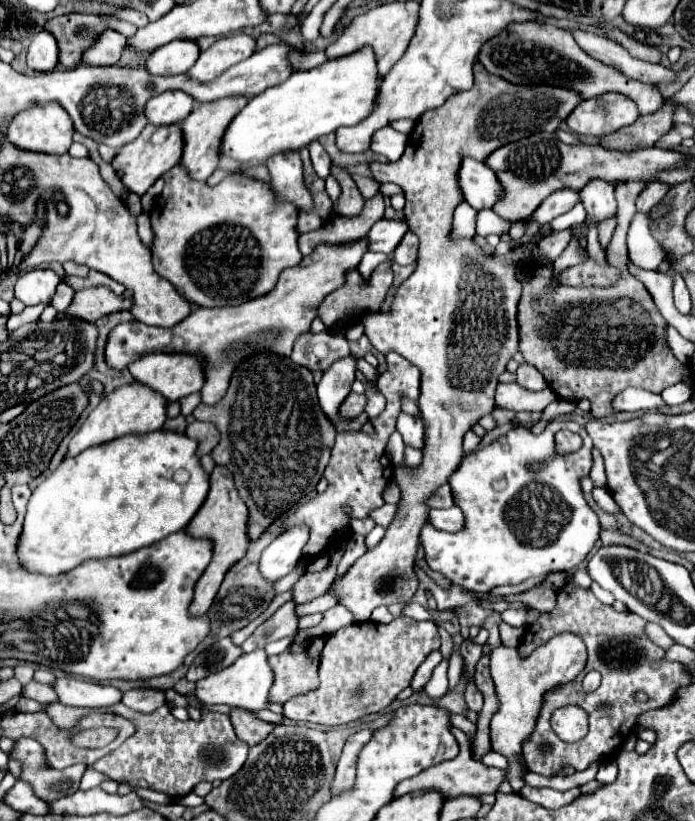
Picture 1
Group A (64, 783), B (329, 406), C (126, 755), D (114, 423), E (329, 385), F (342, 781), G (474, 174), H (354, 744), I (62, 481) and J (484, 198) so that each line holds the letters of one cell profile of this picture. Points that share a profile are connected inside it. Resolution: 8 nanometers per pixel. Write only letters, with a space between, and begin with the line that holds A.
A
B E
C
D
F H
G J
I

